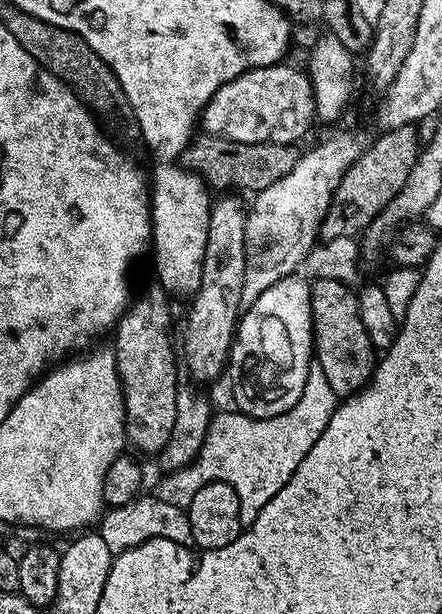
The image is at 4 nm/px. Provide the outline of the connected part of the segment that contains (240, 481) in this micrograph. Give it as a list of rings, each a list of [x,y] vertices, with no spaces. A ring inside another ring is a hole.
[[[309,363],[306,385],[302,397],[286,413],[269,419],[254,419],[251,415],[237,413],[229,409],[213,414],[208,432],[202,441],[202,449],[196,459],[186,467],[167,472],[164,480],[154,488],[156,498],[166,501],[166,505],[178,505],[187,509],[194,501],[194,493],[207,483],[225,483],[238,493],[241,524],[251,525],[254,517],[290,481],[294,469],[302,465],[306,453],[318,441],[326,429],[330,417],[338,406],[338,397],[330,389],[330,380],[322,373],[322,365]]]

